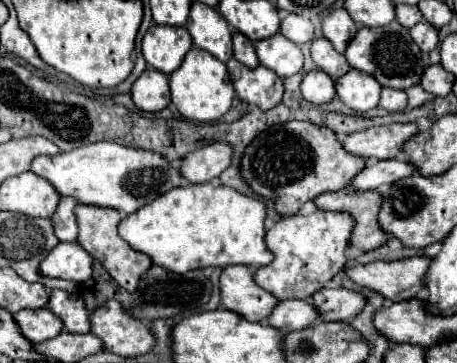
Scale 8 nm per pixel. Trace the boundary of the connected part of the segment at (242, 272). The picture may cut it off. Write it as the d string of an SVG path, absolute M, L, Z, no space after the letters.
M232 265L220 275L220 303L248 321L264 323L278 299L258 287L244 265Z

